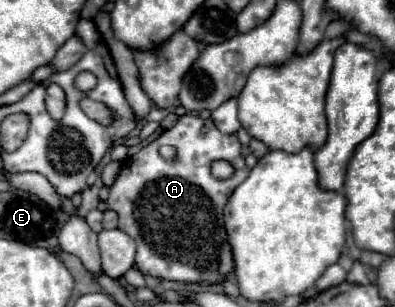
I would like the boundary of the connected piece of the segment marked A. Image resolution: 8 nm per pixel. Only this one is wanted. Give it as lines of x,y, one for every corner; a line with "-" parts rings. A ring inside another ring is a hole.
184,114
172,128
160,132
138,154
122,162
122,170
110,188
106,204
120,218
118,228
138,244
136,268
142,274
212,286
224,282
224,278
234,272
222,210
234,188
248,176
240,150
242,144
236,134
222,134
212,120
-
164,144
176,148
172,162
158,154
158,146
-
216,160
230,162
234,174
226,180
214,178
212,162

